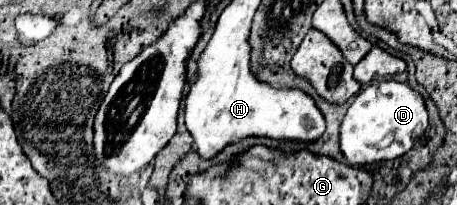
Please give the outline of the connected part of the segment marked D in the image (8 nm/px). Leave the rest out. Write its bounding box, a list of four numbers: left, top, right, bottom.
[340,79,428,167]

